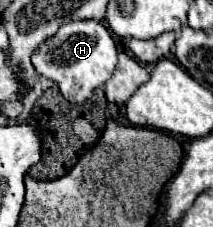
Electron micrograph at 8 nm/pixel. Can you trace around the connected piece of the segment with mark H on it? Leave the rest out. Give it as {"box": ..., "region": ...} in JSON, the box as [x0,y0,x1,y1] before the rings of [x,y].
{"box":[31,21,117,105],"region":[[[75,21],[59,27],[59,31],[43,41],[31,55],[31,63],[35,71],[47,77],[59,93],[75,105],[83,105],[97,87],[105,85],[105,81],[113,75],[117,67],[117,47],[109,33],[109,29],[99,21]]]}

